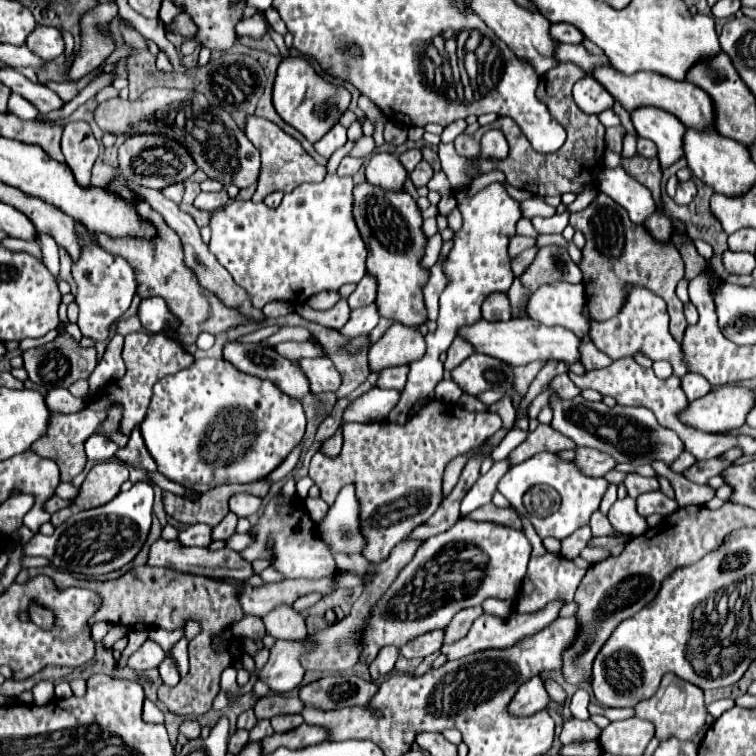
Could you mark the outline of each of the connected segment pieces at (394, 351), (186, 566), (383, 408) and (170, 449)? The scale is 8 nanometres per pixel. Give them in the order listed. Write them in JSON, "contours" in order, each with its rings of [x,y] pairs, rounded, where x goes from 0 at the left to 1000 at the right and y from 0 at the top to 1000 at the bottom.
{"contours":[[[[521,427],[503,451],[497,451],[487,464],[489,491],[505,491],[511,485],[542,483],[563,467],[561,443],[532,427]]],[[[209,713],[198,724],[196,747],[228,750],[233,755],[243,755],[243,758],[254,758],[254,761],[270,761],[270,763],[280,763],[280,766],[325,769],[328,763],[336,761],[333,747],[325,739],[320,739],[317,731],[312,731],[312,729],[307,729],[302,724],[291,726],[291,729],[280,729],[280,726],[265,726],[265,724],[238,724],[235,716],[217,716],[217,713]]],[[[489,515],[476,528],[471,528],[455,546],[455,560],[474,557],[474,560],[495,560],[513,552],[513,546],[524,538],[529,528],[526,517],[519,515]]],[[[262,475],[254,485],[249,488],[241,488],[230,496],[222,496],[217,501],[212,501],[206,509],[204,509],[204,522],[201,522],[201,530],[196,536],[196,546],[193,546],[193,554],[190,560],[185,562],[185,573],[188,573],[188,581],[201,602],[201,607],[206,610],[209,615],[209,623],[222,631],[225,636],[233,636],[238,639],[241,644],[246,647],[254,647],[259,652],[272,652],[288,642],[304,642],[304,639],[336,639],[336,636],[344,636],[349,631],[354,631],[381,602],[384,597],[399,583],[402,578],[402,570],[405,570],[405,549],[402,549],[402,538],[394,528],[386,528],[381,522],[376,522],[368,512],[362,512],[357,504],[349,504],[349,501],[341,501],[341,499],[333,499],[328,493],[320,493],[315,491],[307,480],[296,478],[296,475]]]]}

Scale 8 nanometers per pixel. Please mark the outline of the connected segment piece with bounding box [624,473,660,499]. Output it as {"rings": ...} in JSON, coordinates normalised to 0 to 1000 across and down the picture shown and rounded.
{"rings":[[[833,626],[831,631],[828,631],[828,636],[825,636],[825,642],[828,642],[828,647],[831,647],[831,655],[833,657],[844,657],[847,652],[852,652],[852,649],[862,649],[862,647],[870,647],[870,634],[860,634],[860,631],[847,631],[847,628],[841,628],[841,626]]]}

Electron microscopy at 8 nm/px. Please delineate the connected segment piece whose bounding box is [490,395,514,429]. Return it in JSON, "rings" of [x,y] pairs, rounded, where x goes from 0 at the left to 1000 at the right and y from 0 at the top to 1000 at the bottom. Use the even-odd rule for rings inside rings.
{"rings":[[[669,522],[667,528],[661,528],[659,533],[648,536],[648,544],[659,546],[667,557],[667,567],[677,567],[680,562],[680,538],[677,538],[677,530],[675,530],[675,522]]]}

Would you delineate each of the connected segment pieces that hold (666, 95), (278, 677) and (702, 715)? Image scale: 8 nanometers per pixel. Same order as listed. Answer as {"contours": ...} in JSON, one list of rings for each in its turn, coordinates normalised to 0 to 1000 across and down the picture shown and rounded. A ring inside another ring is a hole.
{"contours":[[[[794,86],[783,94],[783,102],[817,134],[828,147],[839,147],[844,142],[873,142],[889,152],[894,152],[907,168],[934,171],[944,165],[944,142],[942,131],[918,110],[878,104],[878,99],[862,99],[862,94],[844,94],[839,99],[823,99],[812,89]]],[[[365,848],[365,853],[357,861],[354,877],[339,888],[336,872],[328,865],[323,865],[320,880],[328,890],[339,890],[341,901],[352,903],[360,917],[381,917],[392,909],[397,909],[402,885],[397,885],[394,869],[405,861],[410,861],[415,853],[405,848]]],[[[889,890],[876,896],[876,903],[868,914],[868,919],[862,919],[854,927],[847,927],[841,935],[841,948],[857,951],[865,956],[868,962],[868,975],[873,980],[884,978],[884,975],[897,975],[897,978],[915,978],[931,959],[934,959],[934,933],[931,933],[931,914]]]]}

